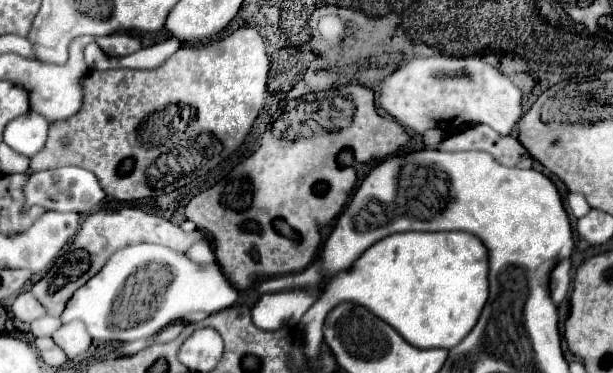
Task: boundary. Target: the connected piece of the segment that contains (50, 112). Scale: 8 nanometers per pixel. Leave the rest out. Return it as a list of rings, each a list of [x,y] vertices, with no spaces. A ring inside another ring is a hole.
[[[79,36],[75,42],[79,44],[79,54],[75,56],[73,52],[65,66],[55,66],[55,70],[33,70],[33,62],[27,62],[27,86],[23,86],[23,82],[17,82],[17,86],[27,90],[29,94],[31,110],[43,114],[49,122],[65,120],[81,108],[81,82],[79,80],[87,72],[87,64],[83,58],[83,36]]]

